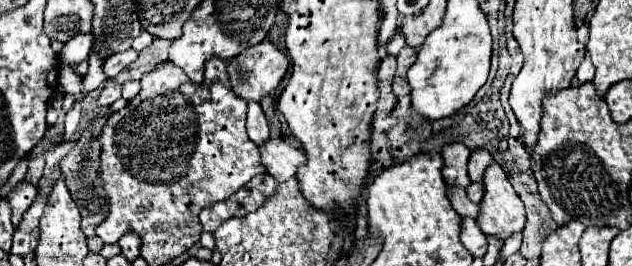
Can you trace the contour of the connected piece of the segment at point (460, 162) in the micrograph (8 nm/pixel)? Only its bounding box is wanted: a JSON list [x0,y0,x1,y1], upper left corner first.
[441,144,471,188]

